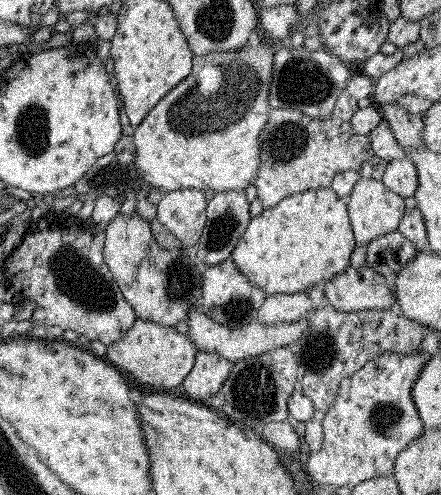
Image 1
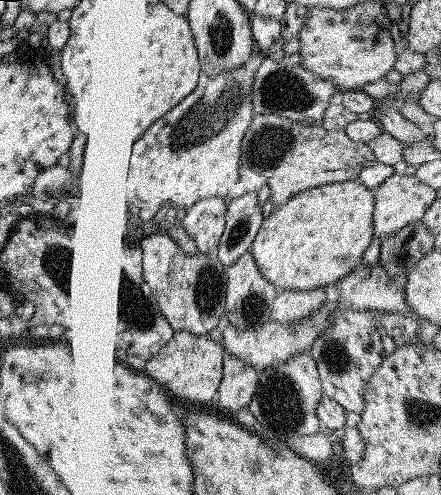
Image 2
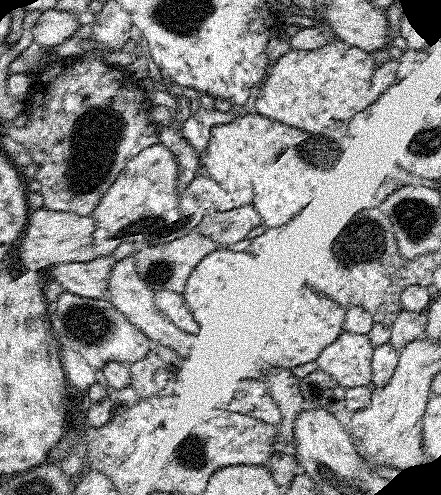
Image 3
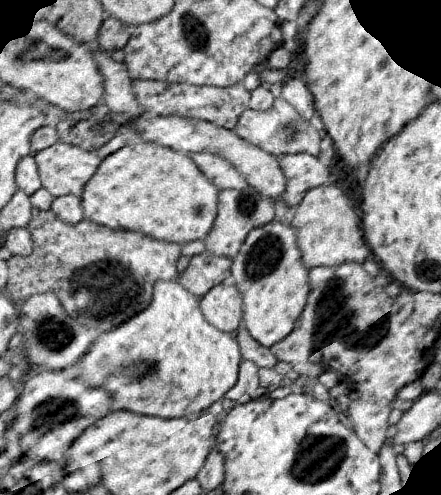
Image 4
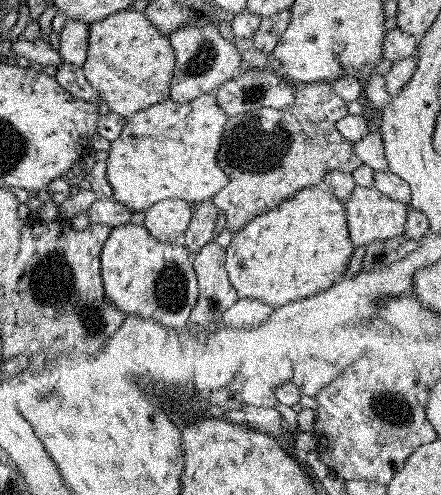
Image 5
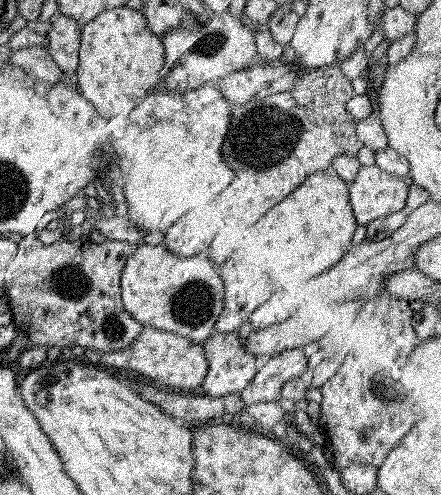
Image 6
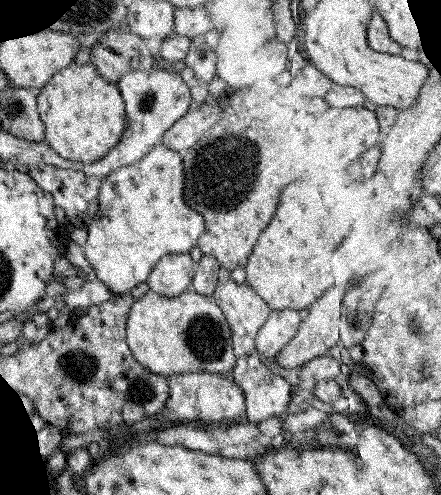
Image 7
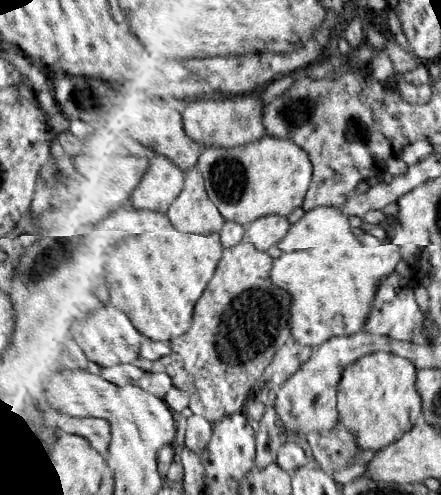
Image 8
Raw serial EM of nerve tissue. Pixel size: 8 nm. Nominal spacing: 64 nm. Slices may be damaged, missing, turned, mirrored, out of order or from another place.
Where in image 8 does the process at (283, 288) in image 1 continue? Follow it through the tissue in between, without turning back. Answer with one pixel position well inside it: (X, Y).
(161, 277)

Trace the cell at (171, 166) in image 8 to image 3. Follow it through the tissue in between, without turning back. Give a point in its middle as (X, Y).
(172, 306)

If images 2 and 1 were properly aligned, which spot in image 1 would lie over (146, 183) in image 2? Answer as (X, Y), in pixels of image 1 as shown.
(149, 163)

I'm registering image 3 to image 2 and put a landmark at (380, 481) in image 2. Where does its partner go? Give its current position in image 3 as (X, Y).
(92, 456)

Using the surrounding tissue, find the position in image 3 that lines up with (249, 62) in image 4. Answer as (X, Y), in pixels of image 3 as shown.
(127, 413)

